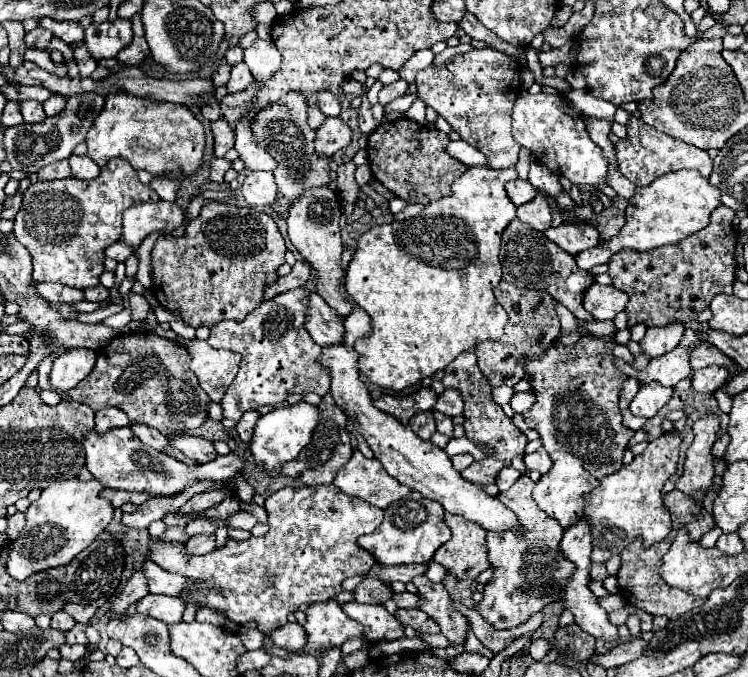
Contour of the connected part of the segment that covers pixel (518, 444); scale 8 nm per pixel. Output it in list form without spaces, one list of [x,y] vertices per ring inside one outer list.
[[[466,351],[462,353],[458,359],[454,359],[448,367],[446,367],[446,375],[442,379],[444,387],[454,387],[462,393],[464,397],[464,429],[466,429],[466,437],[472,439],[474,443],[484,443],[484,445],[490,445],[496,449],[496,455],[480,461],[480,463],[472,463],[470,467],[466,467],[462,471],[462,477],[476,483],[476,485],[492,485],[496,483],[496,473],[502,469],[502,467],[508,467],[510,461],[516,457],[516,455],[524,455],[524,447],[528,443],[526,435],[522,431],[516,429],[516,425],[512,423],[512,419],[508,419],[502,411],[502,407],[498,407],[492,397],[490,397],[490,391],[492,387],[488,385],[486,377],[480,373],[480,369],[476,367],[476,355],[472,351]]]

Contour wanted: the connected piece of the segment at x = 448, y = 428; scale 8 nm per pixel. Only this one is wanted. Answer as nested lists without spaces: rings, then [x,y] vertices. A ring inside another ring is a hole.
[[[434,411],[434,419],[436,419],[436,429],[438,429],[438,433],[444,433],[444,435],[452,437],[452,431],[454,431],[452,419],[450,419],[448,415],[444,415],[444,413],[438,413],[438,411]]]

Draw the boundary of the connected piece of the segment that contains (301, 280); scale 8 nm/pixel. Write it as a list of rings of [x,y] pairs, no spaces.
[[[298,261],[286,277],[280,277],[274,285],[270,285],[270,289],[266,289],[264,299],[272,299],[272,297],[276,297],[278,293],[284,293],[284,291],[296,289],[296,287],[302,287],[302,285],[308,281],[308,273],[310,273],[310,271],[312,271],[310,263]]]

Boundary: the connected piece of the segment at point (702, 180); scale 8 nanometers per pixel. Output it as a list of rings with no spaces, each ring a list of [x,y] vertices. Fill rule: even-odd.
[[[672,171],[648,187],[636,187],[634,195],[630,197],[630,205],[626,207],[626,225],[622,227],[620,235],[612,237],[602,247],[596,247],[592,251],[582,251],[574,257],[576,265],[580,269],[592,269],[594,265],[608,263],[608,259],[622,251],[622,249],[634,249],[634,251],[650,251],[654,247],[680,243],[682,239],[690,237],[692,233],[704,229],[710,223],[710,213],[720,207],[720,189],[712,187],[706,177],[702,177],[698,171]]]

